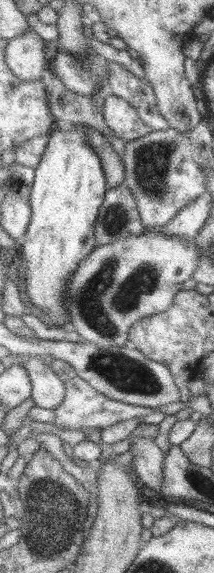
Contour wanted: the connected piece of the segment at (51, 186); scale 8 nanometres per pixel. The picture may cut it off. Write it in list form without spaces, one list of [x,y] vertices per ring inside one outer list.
[[[72,125],[68,128],[54,127],[49,133],[47,147],[34,168],[35,178],[30,186],[30,222],[24,236],[18,238],[22,257],[26,263],[26,297],[32,307],[38,309],[38,318],[50,327],[69,328],[66,312],[66,283],[76,271],[76,267],[92,253],[96,247],[94,238],[98,210],[102,205],[104,194],[108,190],[100,157],[90,147],[86,139],[86,126]]]

